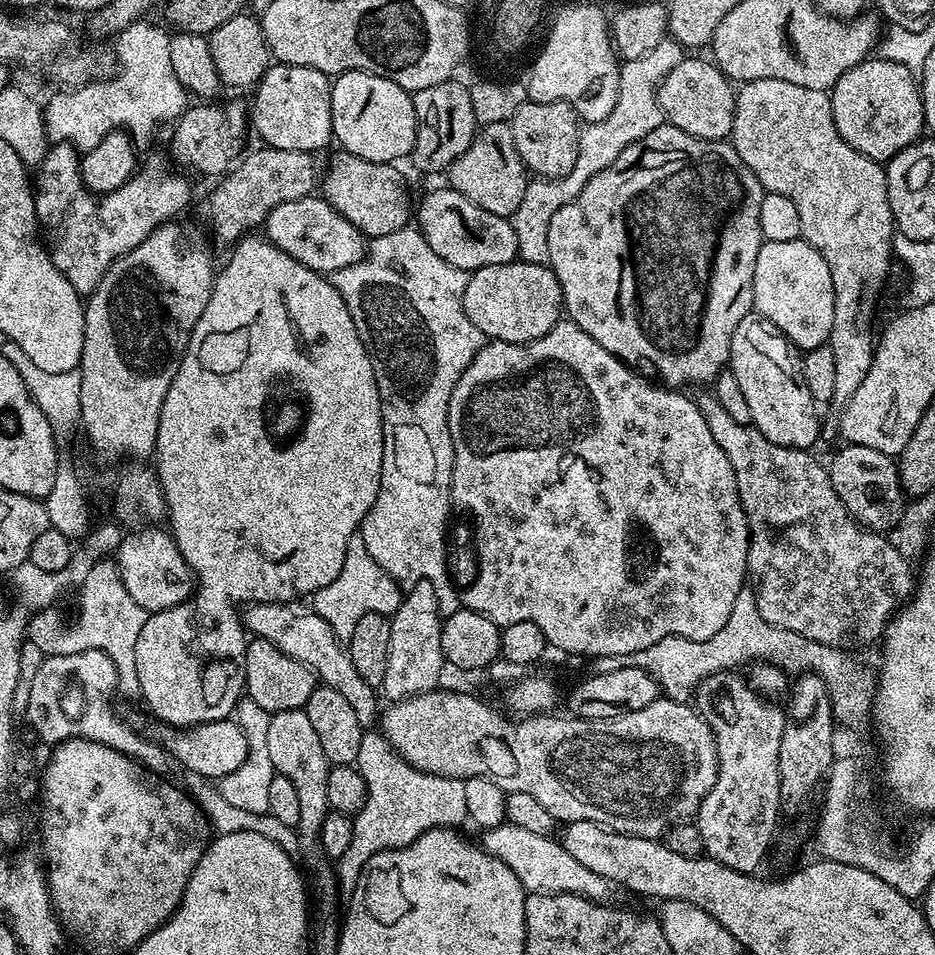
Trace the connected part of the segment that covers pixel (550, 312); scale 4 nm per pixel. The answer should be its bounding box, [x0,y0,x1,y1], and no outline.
[462,258,564,344]

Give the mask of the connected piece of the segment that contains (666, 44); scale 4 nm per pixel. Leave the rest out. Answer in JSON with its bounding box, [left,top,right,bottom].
[532,38,686,240]

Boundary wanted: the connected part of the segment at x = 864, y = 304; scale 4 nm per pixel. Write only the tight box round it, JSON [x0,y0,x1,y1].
[730,78,894,414]

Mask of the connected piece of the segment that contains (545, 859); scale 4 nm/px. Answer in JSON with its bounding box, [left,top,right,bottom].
[482,822,614,902]

